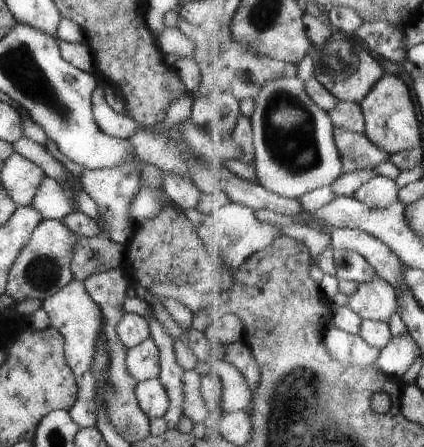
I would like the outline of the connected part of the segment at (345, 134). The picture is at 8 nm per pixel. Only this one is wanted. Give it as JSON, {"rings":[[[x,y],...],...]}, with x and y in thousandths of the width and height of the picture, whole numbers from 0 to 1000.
{"rings":[[[792,284],[788,289],[790,315],[809,362],[809,389],[884,376],[903,362],[920,360],[894,327],[861,300],[844,300]]]}

